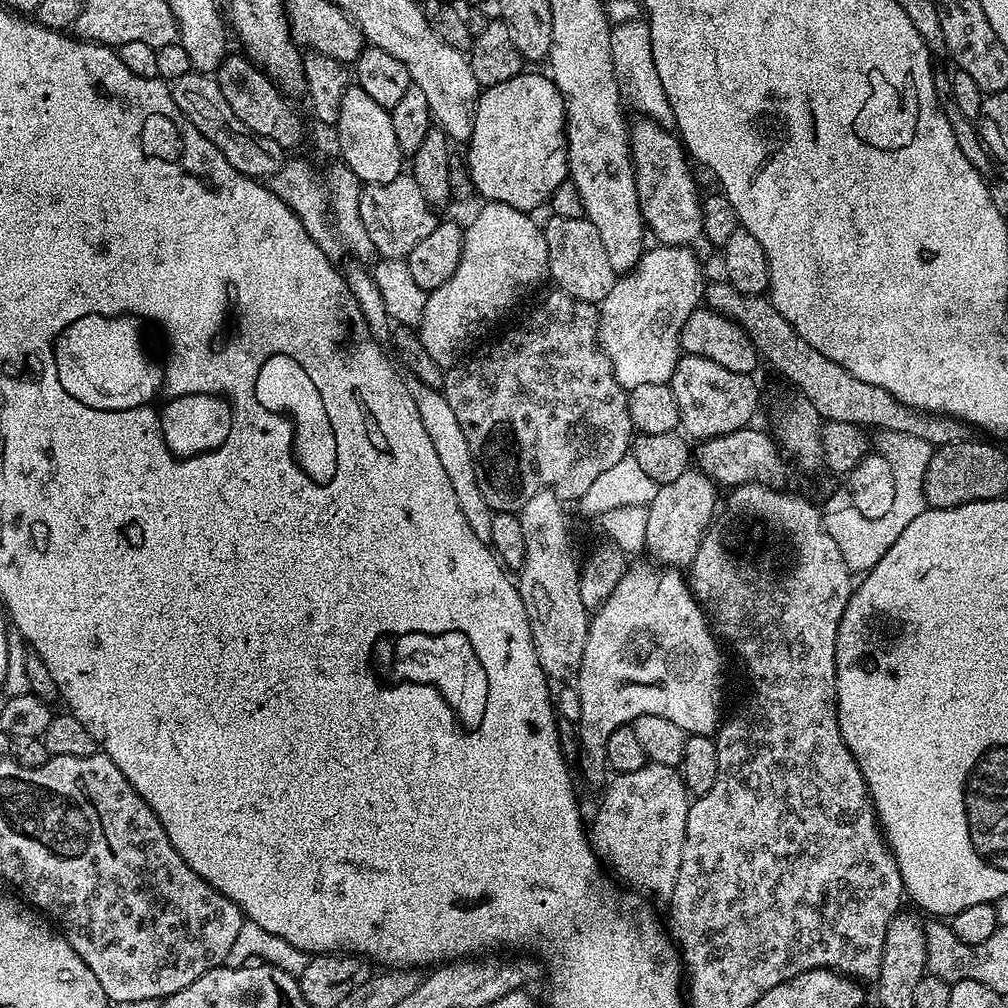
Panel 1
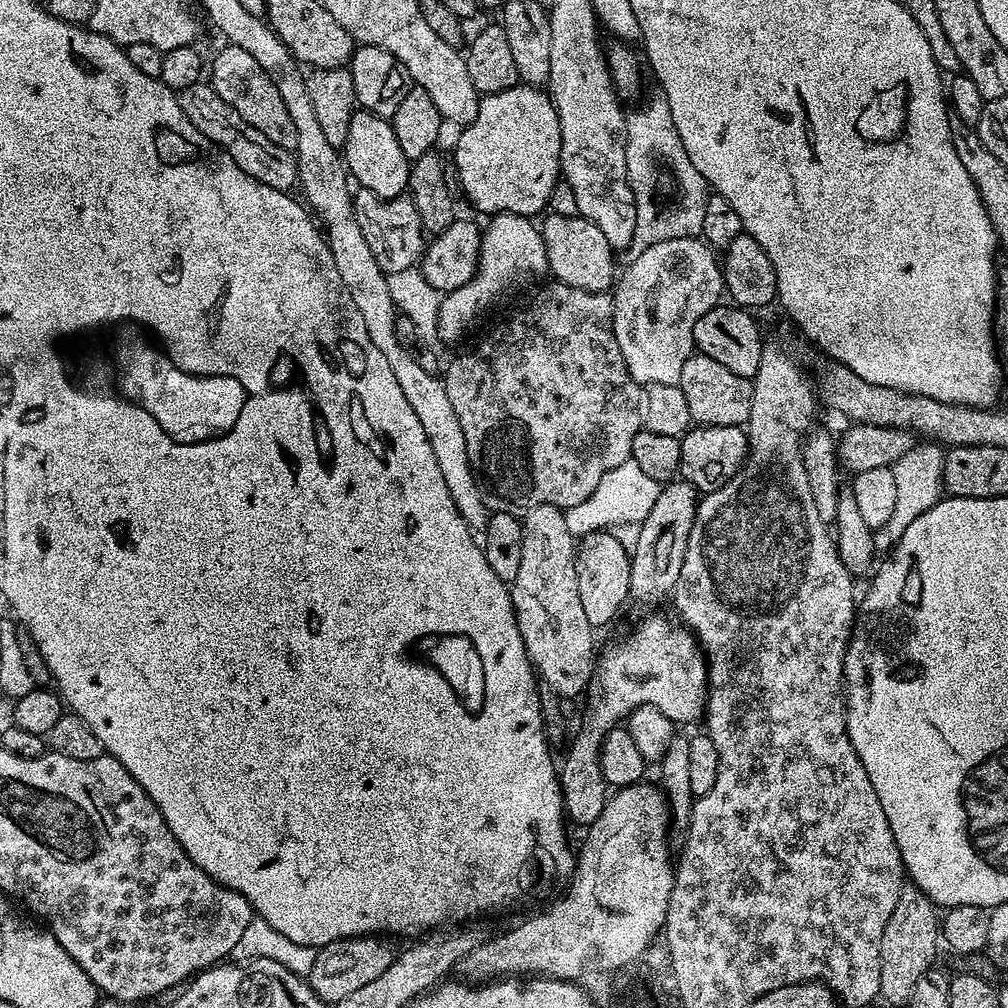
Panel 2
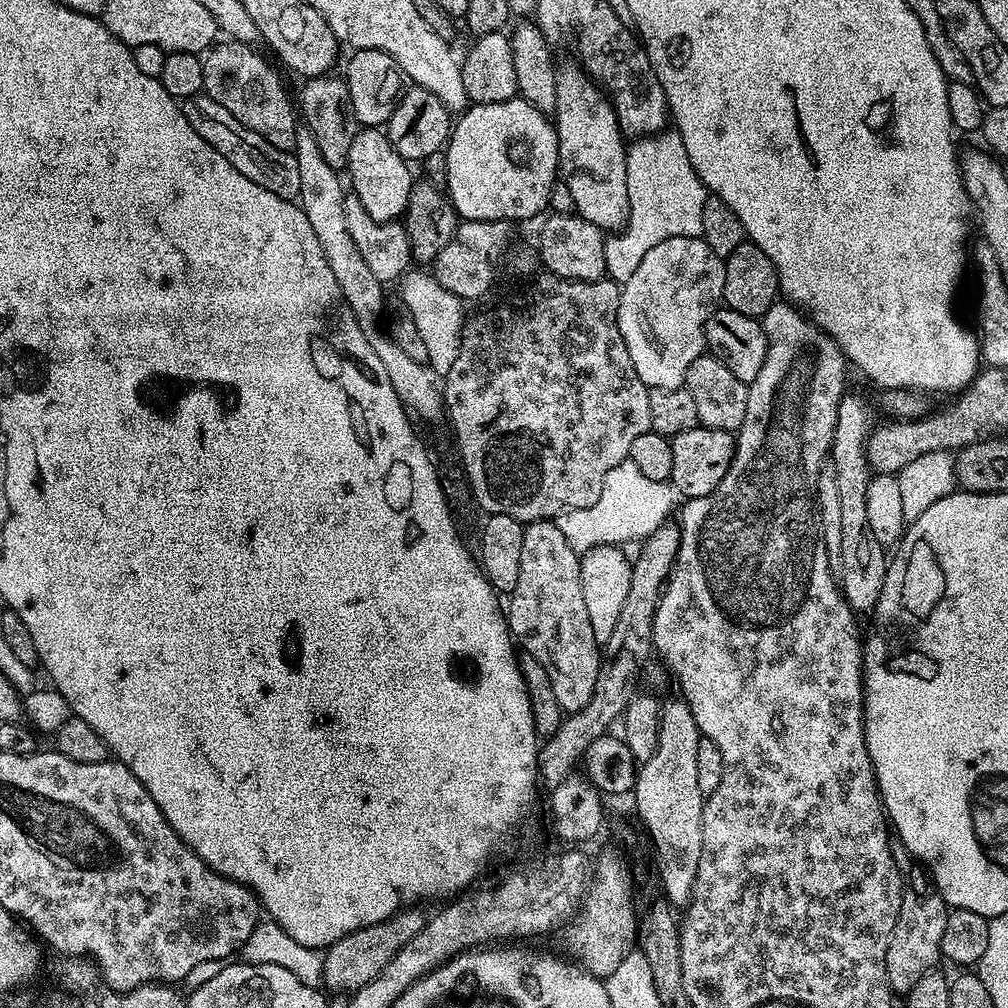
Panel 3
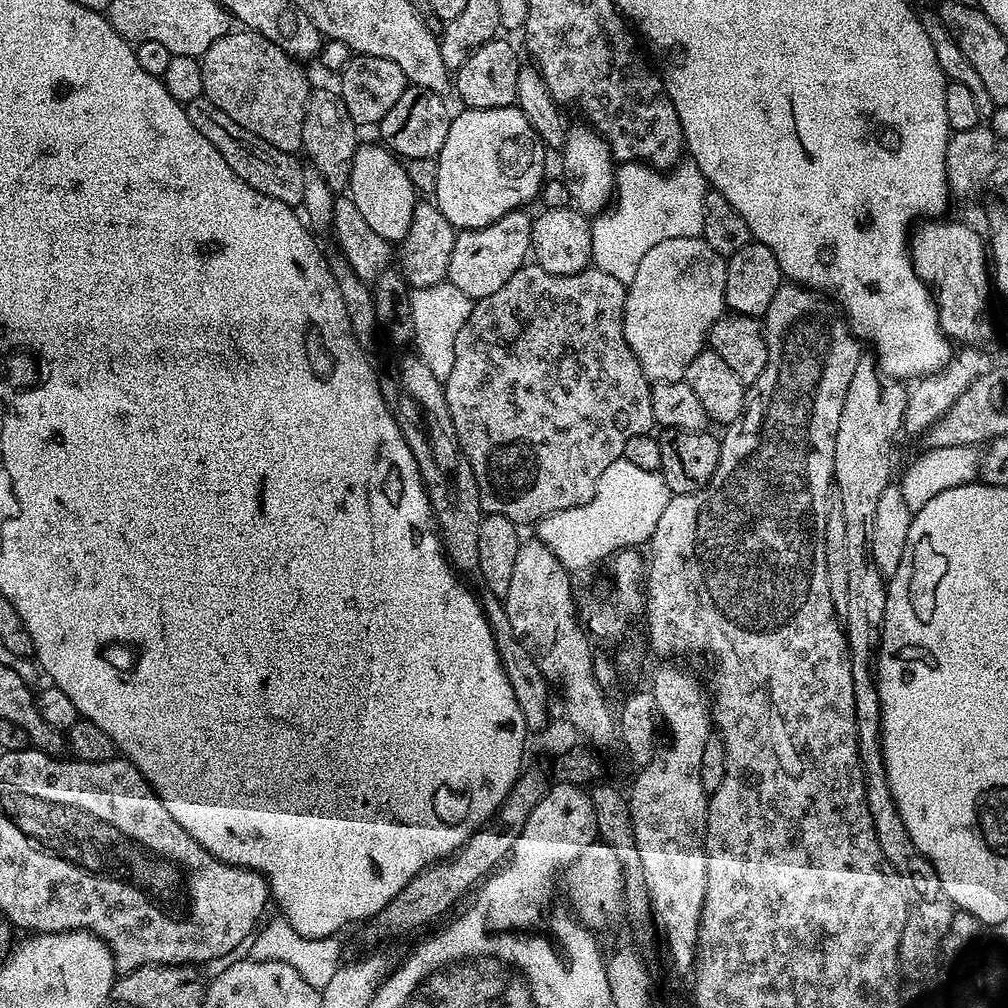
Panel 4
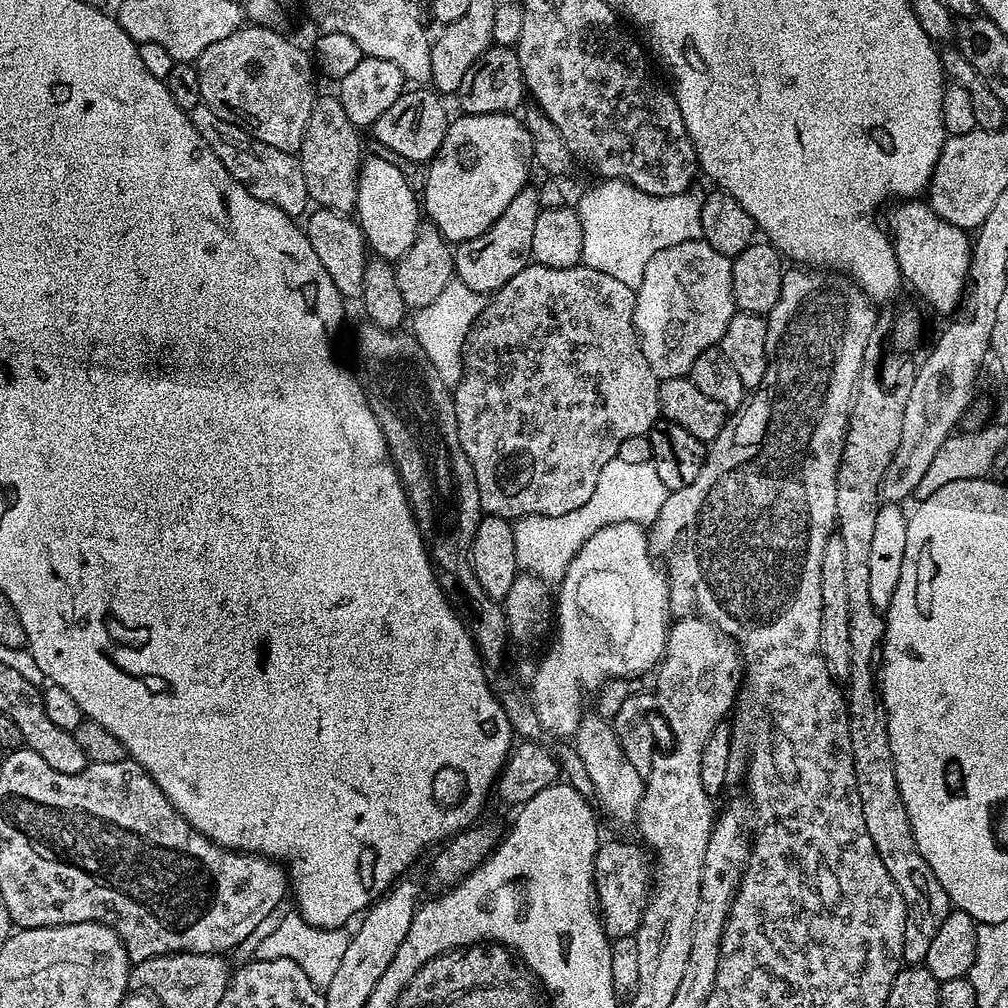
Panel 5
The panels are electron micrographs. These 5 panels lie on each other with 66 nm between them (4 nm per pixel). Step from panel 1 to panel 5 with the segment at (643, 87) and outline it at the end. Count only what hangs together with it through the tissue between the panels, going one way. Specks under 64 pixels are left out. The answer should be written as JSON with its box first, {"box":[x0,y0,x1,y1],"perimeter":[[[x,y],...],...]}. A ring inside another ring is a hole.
{"box":[575,179,702,289],"perimeter":[[[601,179],[596,183],[600,184],[594,185],[589,192],[582,193],[580,204],[575,205],[582,222],[582,262],[588,268],[602,270],[602,274],[610,274],[610,278],[618,278],[618,282],[626,282],[626,286],[636,289],[642,282],[642,274],[646,274],[646,262],[650,262],[650,258],[654,258],[658,250],[701,239],[702,196],[696,190],[673,196],[651,196],[638,190],[633,184],[627,184],[625,180]]]}

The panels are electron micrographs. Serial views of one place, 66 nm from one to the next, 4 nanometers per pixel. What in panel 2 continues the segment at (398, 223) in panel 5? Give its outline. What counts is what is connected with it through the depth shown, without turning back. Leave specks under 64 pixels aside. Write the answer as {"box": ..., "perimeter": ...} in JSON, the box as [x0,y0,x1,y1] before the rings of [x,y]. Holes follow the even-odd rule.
{"box":[342,110,410,200],"perimeter":[[[363,110],[353,111],[342,155],[351,179],[355,183],[357,180],[360,188],[370,190],[381,200],[394,200],[405,195],[410,162],[406,154],[402,154],[402,146],[398,146],[398,138],[394,138],[392,125],[385,117]]]}

